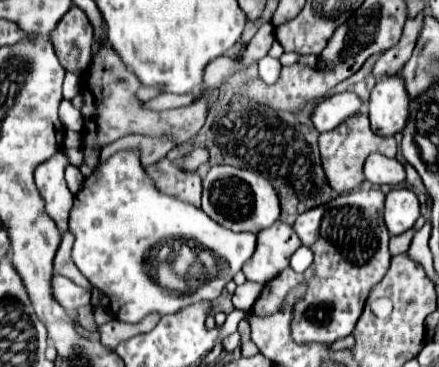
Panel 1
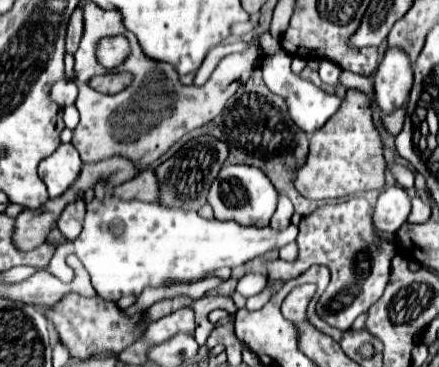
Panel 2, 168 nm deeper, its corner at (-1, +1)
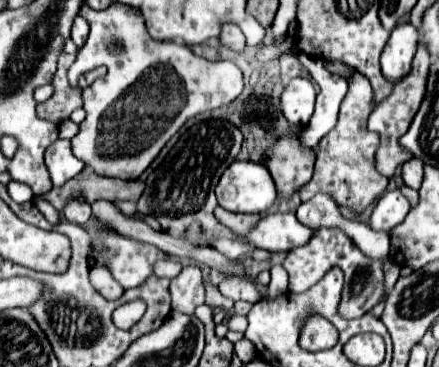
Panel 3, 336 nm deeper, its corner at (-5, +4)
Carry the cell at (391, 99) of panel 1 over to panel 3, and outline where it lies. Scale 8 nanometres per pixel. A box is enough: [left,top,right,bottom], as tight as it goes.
[381,22,417,84]

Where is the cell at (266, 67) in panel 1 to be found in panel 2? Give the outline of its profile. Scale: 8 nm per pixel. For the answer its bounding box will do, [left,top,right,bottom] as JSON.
[261,51,341,133]

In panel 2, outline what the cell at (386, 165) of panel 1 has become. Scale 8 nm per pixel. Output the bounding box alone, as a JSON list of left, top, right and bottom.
[389,165,413,189]

